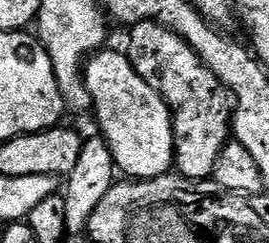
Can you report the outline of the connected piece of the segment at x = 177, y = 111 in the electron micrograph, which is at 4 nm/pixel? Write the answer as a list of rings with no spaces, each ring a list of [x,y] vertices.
[[[138,22],[129,27],[130,50],[128,57],[134,71],[148,85],[161,94],[174,120],[174,166],[183,178],[206,180],[213,175],[216,164],[220,160],[220,152],[224,152],[226,143],[232,138],[232,98],[222,81],[203,65],[202,58],[176,32],[159,22]]]

